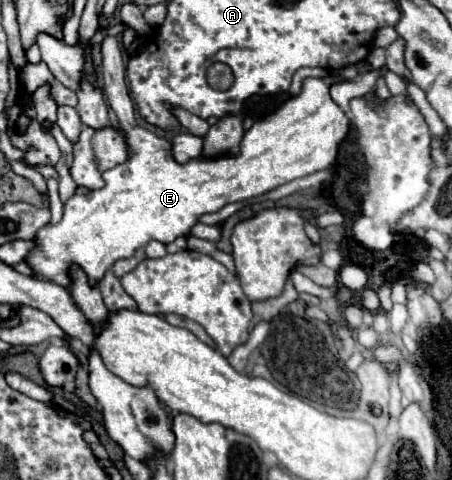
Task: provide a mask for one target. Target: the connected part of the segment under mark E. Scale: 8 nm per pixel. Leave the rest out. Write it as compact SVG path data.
M106 36L102 40L102 74L104 74L104 92L108 96L110 108L116 112L126 146L128 146L128 160L120 166L114 166L102 174L106 186L88 194L74 194L68 204L64 204L64 216L58 224L46 224L36 234L36 248L30 250L26 256L26 264L34 270L34 278L42 278L48 282L56 282L64 288L72 286L70 270L72 266L80 266L88 278L88 284L96 286L106 270L122 258L130 258L138 248L146 246L150 240L158 240L162 244L170 244L178 236L190 232L190 228L200 220L202 214L218 212L222 206L232 202L250 200L270 192L290 180L304 178L318 170L328 170L338 154L338 144L348 134L348 118L344 112L332 102L330 98L330 84L342 78L306 78L302 92L288 102L284 102L274 114L258 120L242 138L242 150L236 156L222 156L222 158L196 158L186 164L178 164L172 158L170 142L166 138L158 138L154 132L138 126L134 118L134 104L126 88L124 80L124 62L122 52L118 46L116 36Z

